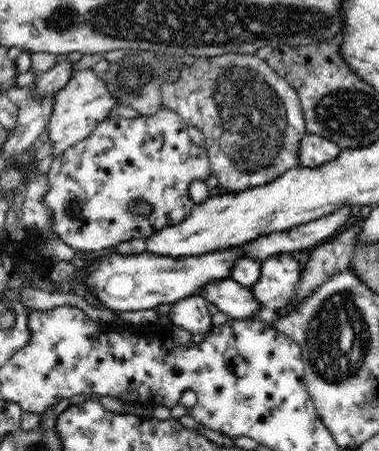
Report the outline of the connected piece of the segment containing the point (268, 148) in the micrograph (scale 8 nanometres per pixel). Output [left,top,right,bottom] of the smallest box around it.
[160,53,308,192]

